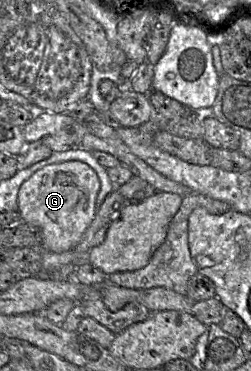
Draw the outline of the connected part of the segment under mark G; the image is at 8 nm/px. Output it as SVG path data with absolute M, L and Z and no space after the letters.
M81 161L46 165L32 174L19 188L18 213L22 221L38 230L44 251L62 253L73 249L96 214L100 180L96 172Z

